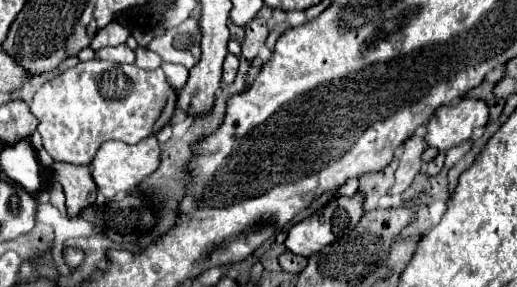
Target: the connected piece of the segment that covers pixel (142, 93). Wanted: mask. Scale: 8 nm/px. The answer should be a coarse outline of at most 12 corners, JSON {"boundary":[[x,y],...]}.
{"boundary":[[78,62],[30,102],[54,162],[166,126],[160,68]]}

